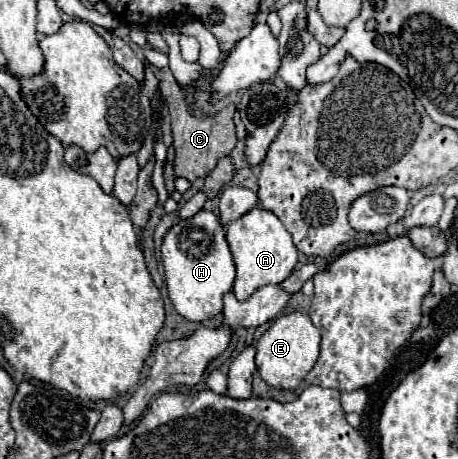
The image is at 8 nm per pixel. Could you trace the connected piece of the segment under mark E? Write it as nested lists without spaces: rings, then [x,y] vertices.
[[[288,313],[272,321],[272,325],[256,341],[256,367],[262,379],[274,389],[296,389],[320,355],[320,331],[308,315]]]

